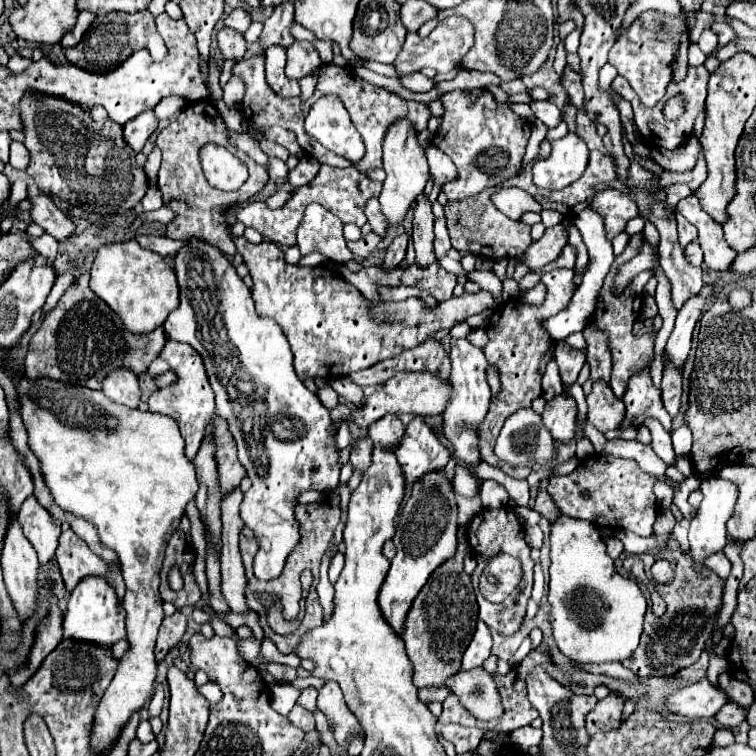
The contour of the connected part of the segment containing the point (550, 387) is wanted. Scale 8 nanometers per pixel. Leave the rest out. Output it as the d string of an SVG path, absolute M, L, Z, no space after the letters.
M555 361L547 363L546 371L542 378L542 391L545 401L551 401L553 395L557 397L559 393L563 393L563 383L559 379L559 369L557 369Z

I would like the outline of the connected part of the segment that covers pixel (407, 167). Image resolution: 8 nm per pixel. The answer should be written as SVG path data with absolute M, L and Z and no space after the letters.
M397 119L389 125L385 139L383 139L383 169L387 173L387 179L383 183L383 191L379 197L381 211L385 213L389 225L399 225L403 223L415 197L425 189L431 177L427 157L425 157L425 147L419 145L417 129L413 127L409 119Z

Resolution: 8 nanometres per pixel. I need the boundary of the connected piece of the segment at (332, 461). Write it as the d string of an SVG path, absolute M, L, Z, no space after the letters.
M191 239L187 241L187 247L175 255L173 265L179 281L179 307L169 313L163 329L169 339L191 345L203 359L209 383L215 391L217 413L227 421L237 445L239 461L253 481L241 503L241 519L249 529L253 529L259 543L259 553L253 559L253 575L261 581L269 581L281 573L287 555L299 541L299 525L293 517L297 495L307 489L329 491L339 483L339 451L335 449L335 439L329 435L331 415L329 409L321 405L319 397L311 393L293 373L293 353L281 327L255 313L251 291L235 273L231 261L227 261L217 247Z

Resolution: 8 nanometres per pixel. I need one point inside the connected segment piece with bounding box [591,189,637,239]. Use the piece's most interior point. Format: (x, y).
(616, 208)

